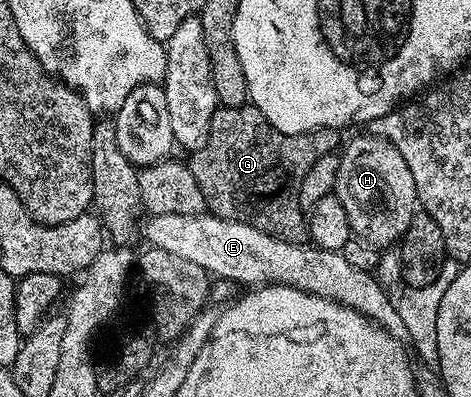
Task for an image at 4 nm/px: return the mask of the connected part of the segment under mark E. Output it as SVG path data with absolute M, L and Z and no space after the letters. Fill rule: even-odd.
M167 213L166 215L149 215L146 218L146 223L143 223L143 239L145 235L145 243L150 247L158 247L159 249L167 249L167 253L175 253L178 257L185 258L186 261L191 261L195 265L199 265L204 271L209 272L210 276L219 279L230 279L231 282L244 285L244 283L249 283L245 285L276 285L278 287L294 287L300 291L306 291L311 295L318 295L324 299L330 299L336 303L342 303L345 307L355 307L362 315L366 315L368 319L373 320L378 327L383 327L388 333L388 335L393 335L399 340L404 340L406 338L405 329L403 325L403 320L399 317L397 308L395 306L394 300L391 298L389 300L389 295L384 286L379 282L376 274L364 271L361 267L356 267L351 260L348 259L348 254L339 251L328 251L327 249L319 249L310 245L308 242L304 243L288 243L285 240L276 239L273 236L268 236L267 233L260 232L259 229L253 228L251 225L241 224L239 221L223 220L220 219L218 215L210 215L208 213L202 213L200 215L176 215L175 213Z

